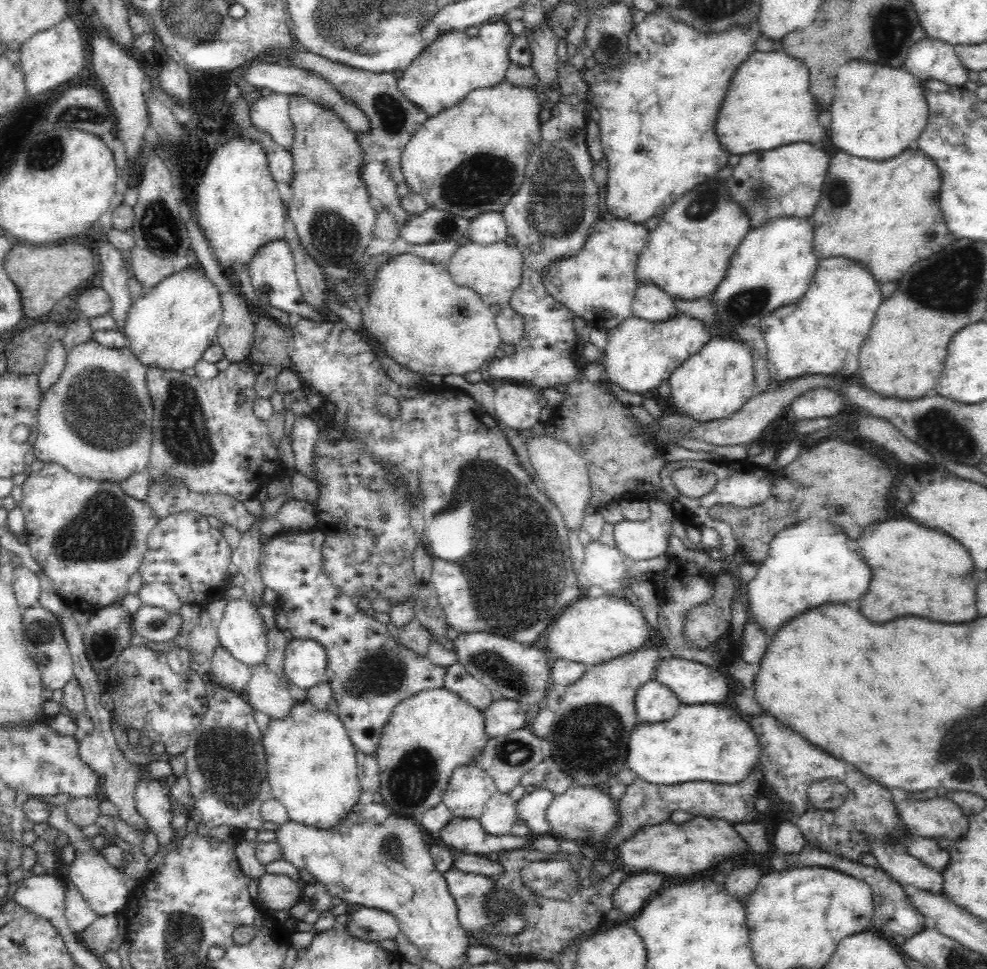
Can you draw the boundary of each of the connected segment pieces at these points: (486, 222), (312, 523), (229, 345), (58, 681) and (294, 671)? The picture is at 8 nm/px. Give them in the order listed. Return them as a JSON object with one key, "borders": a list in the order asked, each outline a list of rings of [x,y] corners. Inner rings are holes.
{"borders":[[[[486,210],[469,221],[467,232],[472,242],[492,244],[506,238],[507,224],[502,211]]],[[[288,498],[274,516],[282,524],[284,532],[308,531],[317,528],[314,504],[308,501]]],[[[223,293],[221,301],[223,319],[217,332],[216,343],[222,346],[224,357],[228,361],[240,363],[250,355],[254,342],[252,314],[237,293]]],[[[38,601],[30,608],[23,610],[22,614],[22,630],[25,645],[29,650],[31,658],[38,665],[41,673],[41,684],[52,691],[63,690],[64,686],[75,677],[73,674],[74,661],[66,639],[62,635],[59,619],[48,610],[45,610]]],[[[292,638],[284,648],[283,668],[290,682],[308,690],[328,680],[326,649],[311,638]]]]}

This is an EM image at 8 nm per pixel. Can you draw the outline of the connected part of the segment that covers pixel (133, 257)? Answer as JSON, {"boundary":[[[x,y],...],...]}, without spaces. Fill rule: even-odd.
{"boundary":[[[134,246],[125,253],[128,268],[134,271],[134,278],[145,287],[156,286],[162,278],[174,272],[174,265],[146,249]]]}

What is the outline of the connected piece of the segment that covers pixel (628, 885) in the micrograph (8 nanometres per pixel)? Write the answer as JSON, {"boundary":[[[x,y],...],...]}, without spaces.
{"boundary":[[[629,874],[620,882],[620,886],[612,894],[612,906],[624,916],[638,912],[652,896],[660,892],[664,878],[660,874]]]}

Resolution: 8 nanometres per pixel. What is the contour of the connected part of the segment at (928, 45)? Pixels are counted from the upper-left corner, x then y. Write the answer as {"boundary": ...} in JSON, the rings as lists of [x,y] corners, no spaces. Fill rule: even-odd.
{"boundary":[[[927,35],[910,46],[903,66],[924,82],[933,79],[963,86],[969,80],[968,69],[955,54],[954,45]]]}

